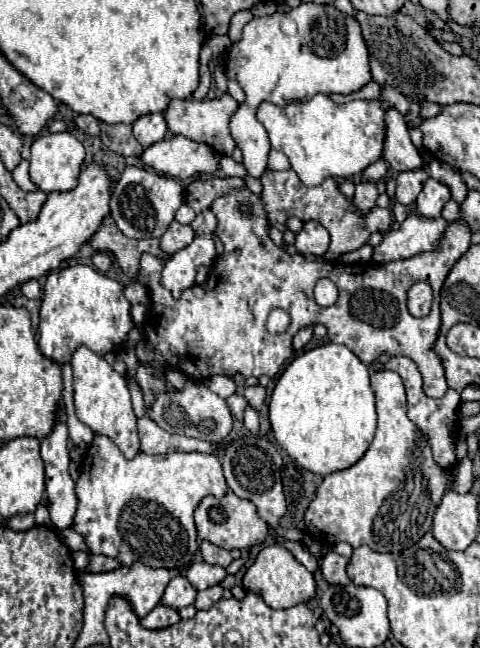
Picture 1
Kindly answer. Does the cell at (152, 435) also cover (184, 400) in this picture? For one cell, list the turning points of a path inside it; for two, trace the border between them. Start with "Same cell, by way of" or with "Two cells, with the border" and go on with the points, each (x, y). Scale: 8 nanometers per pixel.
Two cells, with the border (147, 415), (160, 428), (172, 434), (186, 435), (217, 445)

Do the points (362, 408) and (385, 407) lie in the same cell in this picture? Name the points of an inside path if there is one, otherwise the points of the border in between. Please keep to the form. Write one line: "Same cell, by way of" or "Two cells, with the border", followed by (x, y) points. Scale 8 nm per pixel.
Two cells, with the border (323, 477), (356, 464), (364, 456), (374, 439), (377, 428), (377, 414), (375, 394), (369, 377), (371, 372)

